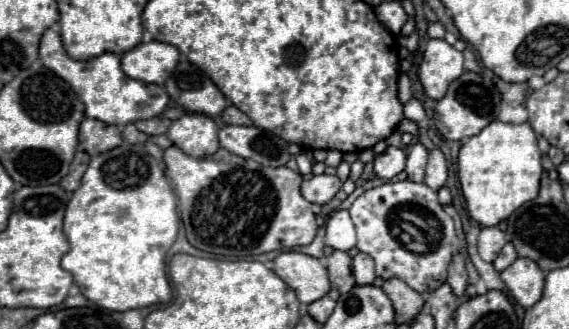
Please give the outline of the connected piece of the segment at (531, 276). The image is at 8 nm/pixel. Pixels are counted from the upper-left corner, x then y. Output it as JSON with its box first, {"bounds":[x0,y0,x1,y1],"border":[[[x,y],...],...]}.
{"bounds":[500,258,544,308],"border":[[[518,258],[500,276],[514,302],[522,308],[530,308],[540,300],[544,288],[544,272],[530,258]]]}

